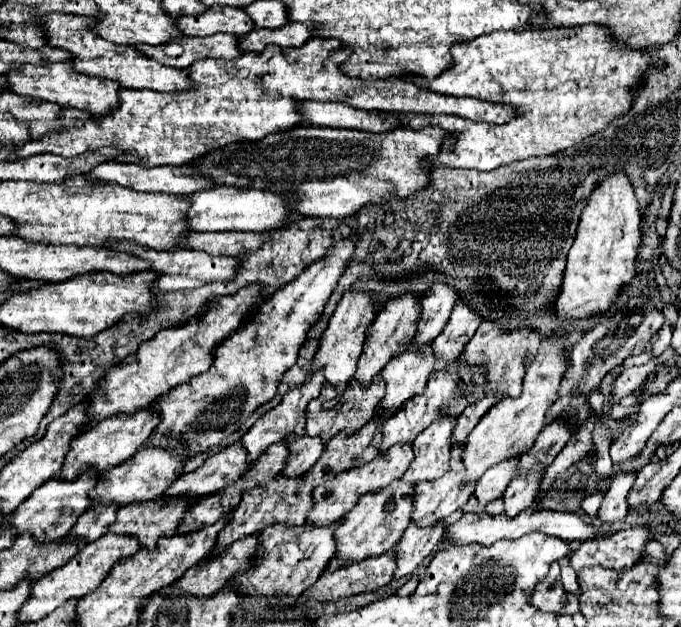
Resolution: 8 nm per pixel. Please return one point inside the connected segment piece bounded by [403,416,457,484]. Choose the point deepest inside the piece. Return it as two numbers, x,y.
431,461

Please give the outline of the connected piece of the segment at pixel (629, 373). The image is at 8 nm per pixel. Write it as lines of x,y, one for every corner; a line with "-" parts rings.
649,360
643,366
633,366
633,368
625,368
623,374
615,380
615,394
613,394
613,402
619,402
621,398
629,396
637,386
641,386
647,378
647,374
655,368
657,360

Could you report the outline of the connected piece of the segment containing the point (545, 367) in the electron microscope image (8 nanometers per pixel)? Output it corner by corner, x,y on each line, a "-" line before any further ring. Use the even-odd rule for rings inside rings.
551,336
541,340
539,352
531,364
527,364
527,374
523,378
523,392
519,398
503,398
499,404
495,404
473,428
465,442
463,450
463,466
467,470
465,482
475,482
479,480
485,470
491,466
525,454
533,442
535,436
543,430
545,426
545,412
549,406
559,398
557,390
563,380
563,374
569,368
569,360
563,352
563,338
561,336

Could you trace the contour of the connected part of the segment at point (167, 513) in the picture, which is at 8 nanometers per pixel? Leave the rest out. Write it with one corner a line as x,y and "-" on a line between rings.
161,498
127,504
117,510
117,520
107,530
133,536
143,548
155,550
161,536
175,536
187,508
189,504
185,498
175,498
175,502
169,502
167,506
163,506

